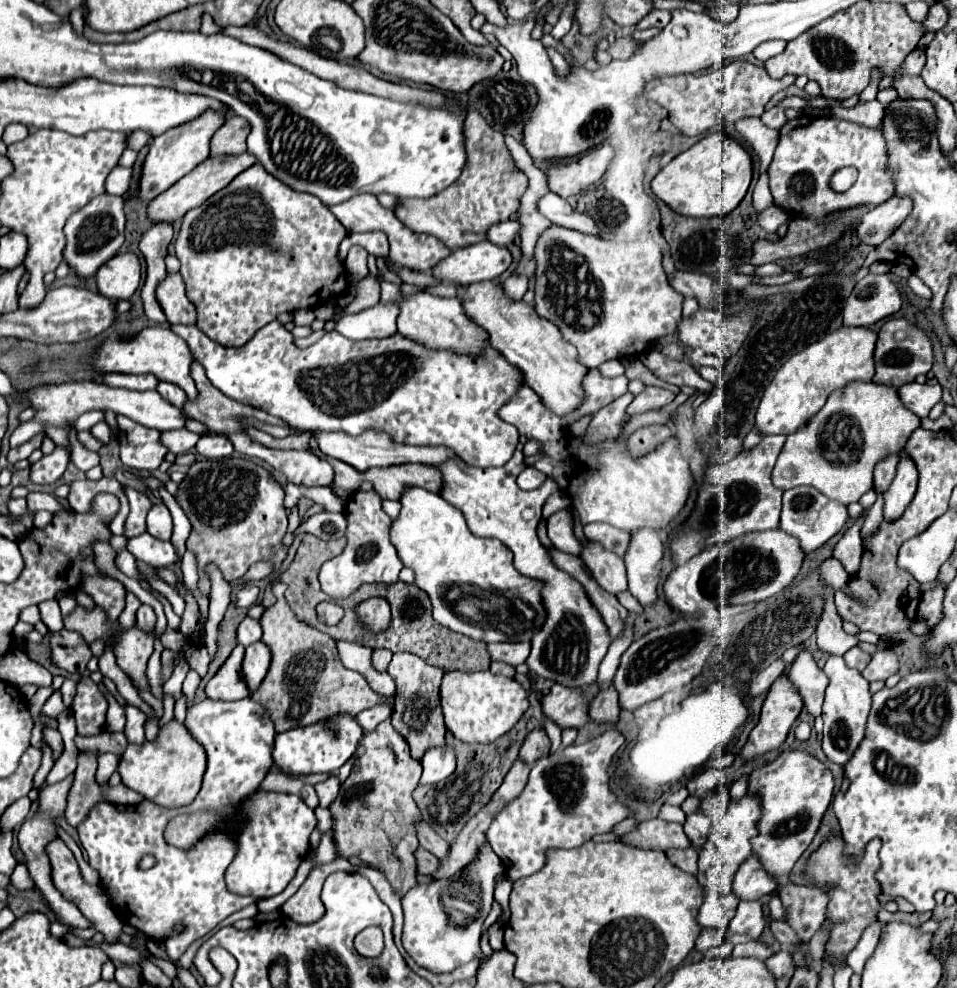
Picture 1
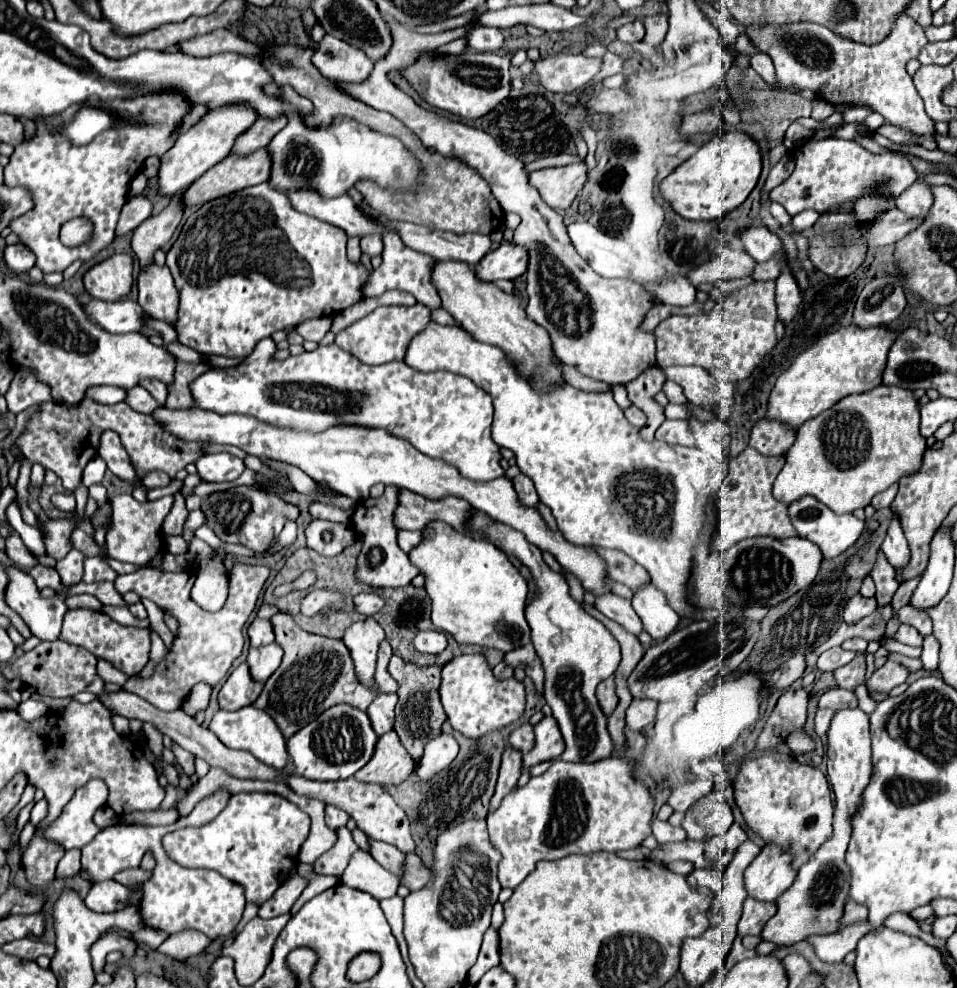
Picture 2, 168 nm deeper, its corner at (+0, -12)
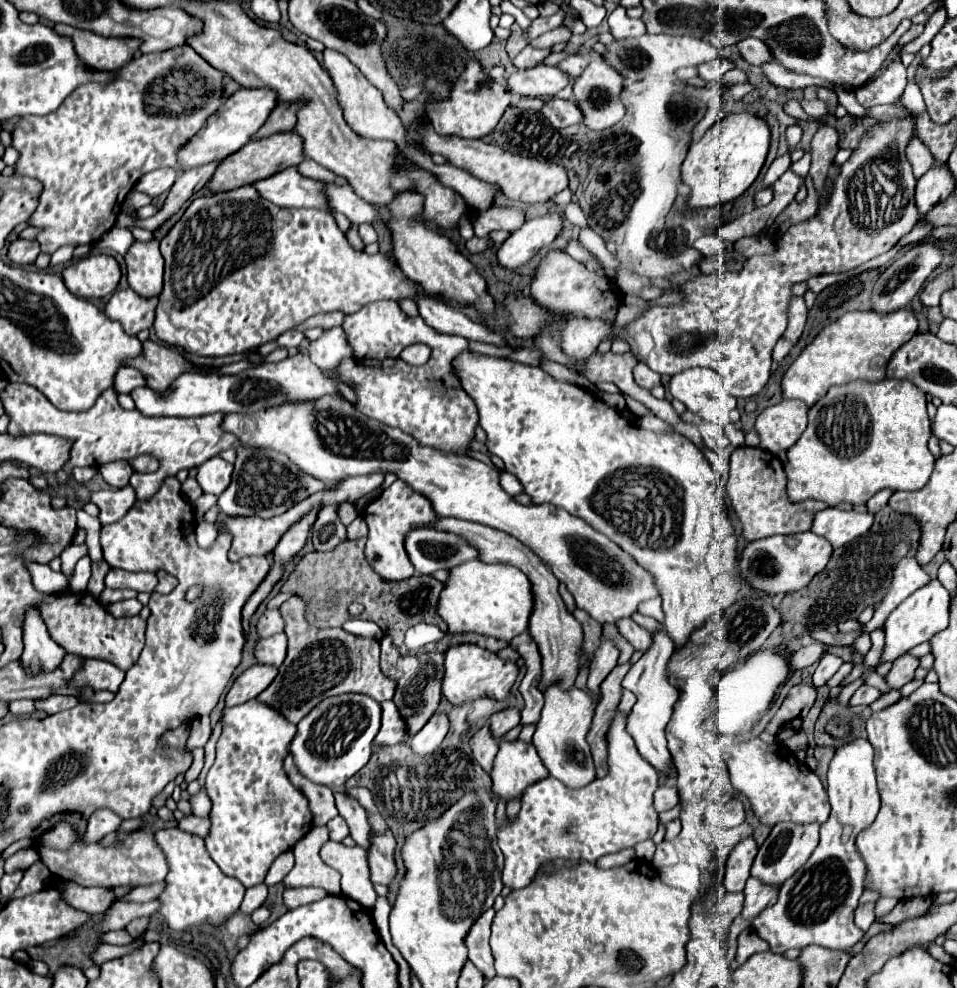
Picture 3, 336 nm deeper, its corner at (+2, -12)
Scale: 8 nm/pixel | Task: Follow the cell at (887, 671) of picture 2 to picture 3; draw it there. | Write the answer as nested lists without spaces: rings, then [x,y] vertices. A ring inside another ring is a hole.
[[[901,656],[899,660],[893,662],[889,674],[885,676],[885,682],[889,684],[889,688],[901,688],[903,684],[907,684],[909,680],[913,680],[915,668],[919,666],[919,660],[915,656]]]

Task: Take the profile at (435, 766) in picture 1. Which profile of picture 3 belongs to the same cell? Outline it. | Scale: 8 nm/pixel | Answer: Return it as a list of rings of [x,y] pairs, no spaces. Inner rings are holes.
[[[435,714],[423,728],[421,732],[411,740],[411,748],[419,756],[433,754],[435,750],[441,748],[445,736],[449,732],[449,720],[445,714]]]

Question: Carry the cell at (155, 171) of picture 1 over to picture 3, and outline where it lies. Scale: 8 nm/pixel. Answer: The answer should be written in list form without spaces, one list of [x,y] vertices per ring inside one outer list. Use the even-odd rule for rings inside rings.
[[[271,88],[237,90],[233,96],[227,98],[225,104],[221,104],[221,108],[215,114],[209,116],[205,126],[185,146],[177,150],[179,168],[189,170],[189,168],[199,168],[201,164],[219,164],[223,158],[237,152],[241,146],[249,142],[249,136],[263,126],[275,104],[277,104],[277,92]]]

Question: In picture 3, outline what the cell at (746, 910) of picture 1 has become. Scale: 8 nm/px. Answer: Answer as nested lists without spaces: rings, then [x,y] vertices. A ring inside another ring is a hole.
[[[749,878],[747,884],[745,884],[745,906],[743,906],[743,912],[741,916],[745,920],[751,920],[753,916],[761,914],[769,904],[773,904],[777,900],[777,888],[771,888],[771,886],[765,886],[761,884],[759,880],[755,878]]]

